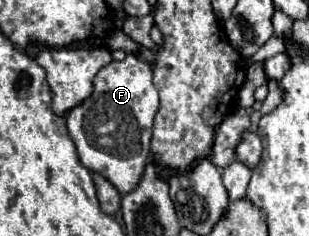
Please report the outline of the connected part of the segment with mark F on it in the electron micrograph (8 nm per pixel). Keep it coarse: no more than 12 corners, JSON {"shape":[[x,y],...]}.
{"shape":[[137,57],[97,73],[65,115],[81,163],[139,185],[159,109]]}

